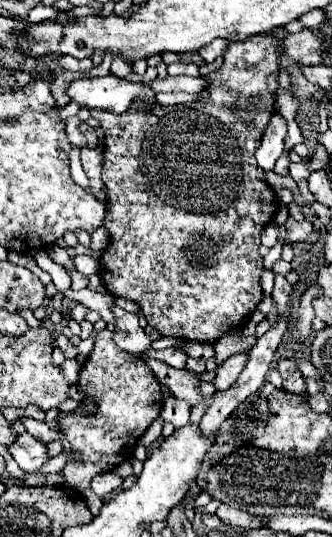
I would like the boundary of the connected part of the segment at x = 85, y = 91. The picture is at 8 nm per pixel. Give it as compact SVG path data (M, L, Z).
M117 76L73 80L67 94L79 108L101 108L115 114L129 110L129 104L137 98L155 104L155 94L145 84L133 84Z

